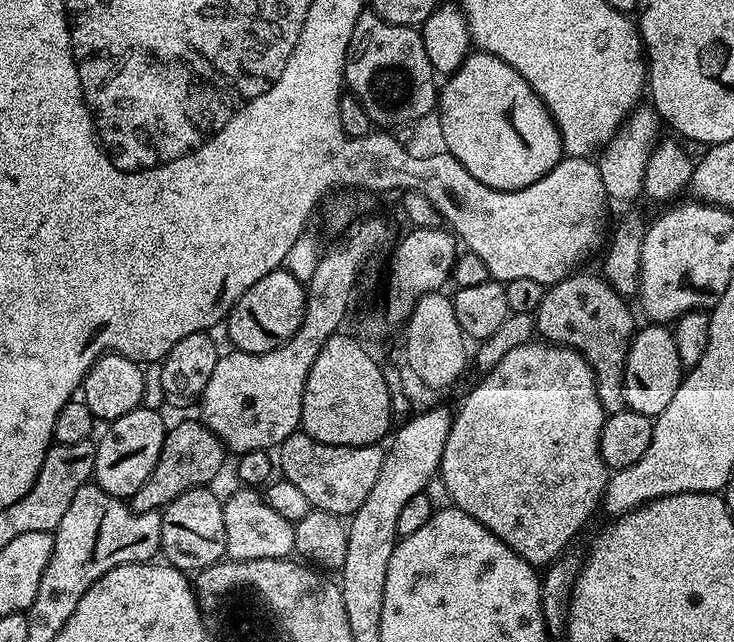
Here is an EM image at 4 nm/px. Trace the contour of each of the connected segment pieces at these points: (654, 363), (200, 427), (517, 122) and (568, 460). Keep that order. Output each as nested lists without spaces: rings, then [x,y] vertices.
[[[654,323],[647,327],[641,327],[633,335],[632,345],[628,348],[624,367],[624,402],[627,411],[655,418],[666,410],[670,398],[674,398],[674,390],[678,390],[682,379],[682,365],[678,346],[674,346],[672,328]]]
[[[199,419],[184,420],[181,424],[174,425],[173,428],[171,425],[165,431],[162,454],[158,454],[158,462],[154,466],[150,478],[146,478],[146,482],[142,482],[142,486],[138,486],[138,490],[130,497],[131,508],[136,512],[160,512],[170,502],[174,502],[174,498],[178,498],[178,494],[186,494],[186,490],[191,488],[211,485],[213,483],[211,480],[224,468],[224,456],[226,457],[224,445]]]
[[[469,51],[438,92],[438,116],[443,147],[478,182],[494,190],[522,190],[542,178],[562,158],[560,131],[538,94],[502,58],[489,52]]]
[[[533,338],[527,344],[514,346],[498,366],[494,366],[488,372],[479,377],[481,380],[468,392],[468,397],[460,404],[460,409],[455,409],[450,426],[450,434],[446,438],[446,446],[442,450],[442,462],[438,479],[446,486],[449,501],[455,507],[461,508],[470,518],[482,522],[486,530],[490,530],[510,550],[514,550],[523,560],[530,562],[534,566],[551,565],[553,562],[565,555],[568,543],[580,532],[580,527],[595,514],[596,508],[601,507],[604,499],[604,487],[608,485],[610,475],[609,468],[604,465],[604,460],[600,457],[600,435],[602,426],[606,419],[606,413],[602,402],[598,402],[596,393],[596,379],[592,373],[592,368],[571,346],[554,344],[551,342],[541,342]]]

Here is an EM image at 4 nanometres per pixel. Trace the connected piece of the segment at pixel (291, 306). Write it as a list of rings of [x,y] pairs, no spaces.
[[[277,270],[266,274],[266,278],[258,278],[242,298],[228,313],[226,329],[232,339],[231,347],[238,352],[262,354],[284,345],[296,333],[304,317],[304,297],[306,288],[294,274],[285,270]]]

